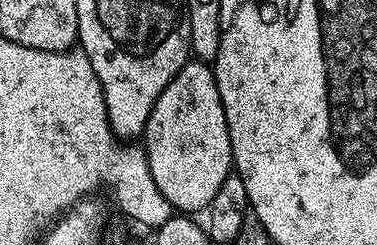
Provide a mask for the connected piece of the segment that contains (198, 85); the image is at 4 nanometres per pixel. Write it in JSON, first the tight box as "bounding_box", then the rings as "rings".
{"bounding_box":[143,60,232,214],"rings":[[[189,60],[181,71],[166,85],[146,121],[143,133],[143,148],[147,163],[158,191],[169,200],[172,209],[183,214],[197,214],[210,207],[212,198],[221,184],[232,173],[232,142],[229,140],[228,122],[225,120],[224,105],[220,90],[216,86],[214,69],[204,62]]]}

